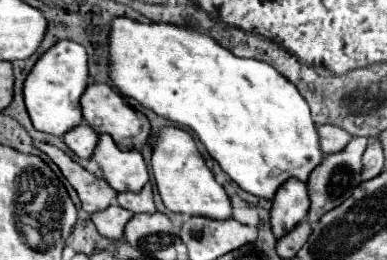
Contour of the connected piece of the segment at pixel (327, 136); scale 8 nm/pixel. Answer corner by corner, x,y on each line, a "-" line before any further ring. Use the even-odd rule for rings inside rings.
320,125
318,137
320,137
320,147
322,147
324,155
342,151
346,147
346,143
352,139
350,133
342,131
340,127
334,127
334,125

